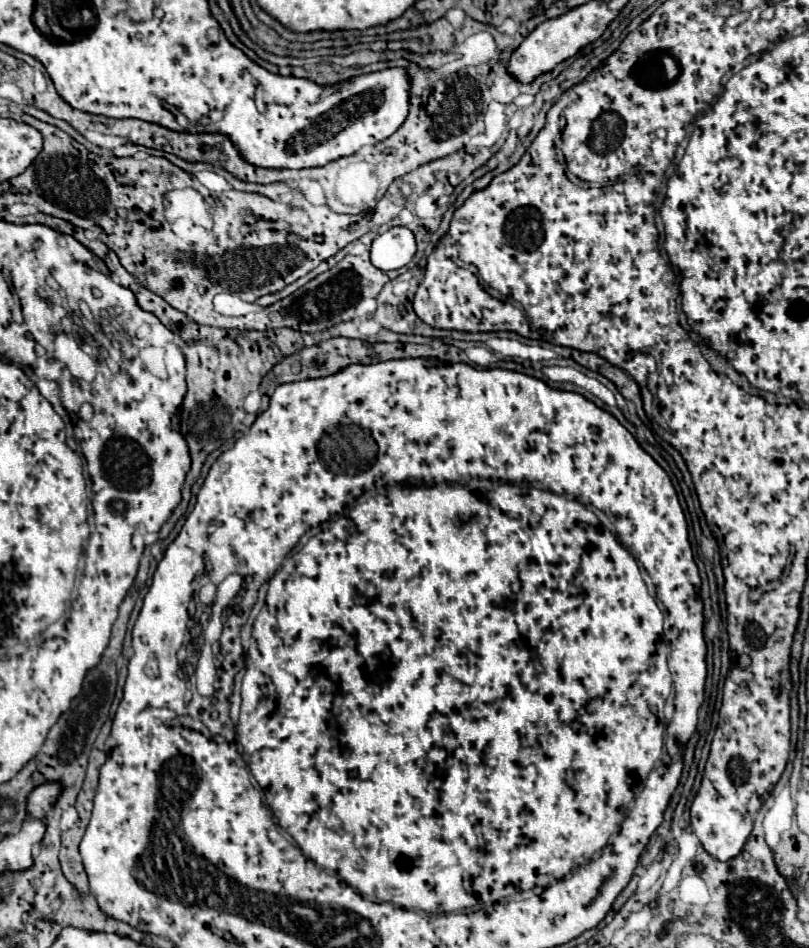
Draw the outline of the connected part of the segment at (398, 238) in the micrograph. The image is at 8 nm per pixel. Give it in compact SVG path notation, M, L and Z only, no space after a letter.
M392 227L374 239L370 259L374 267L390 271L408 265L414 253L416 253L414 233L406 227Z

